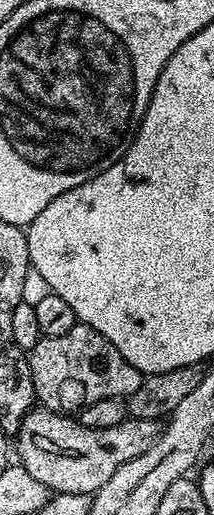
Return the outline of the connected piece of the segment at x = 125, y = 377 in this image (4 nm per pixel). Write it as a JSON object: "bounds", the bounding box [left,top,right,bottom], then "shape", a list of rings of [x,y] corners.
{"bounds":[27,323,145,415],"shape":[[[77,323],[66,335],[41,337],[27,354],[36,401],[43,408],[65,415],[75,414],[98,399],[127,399],[141,387],[145,374],[131,365],[110,343],[89,325]]]}

